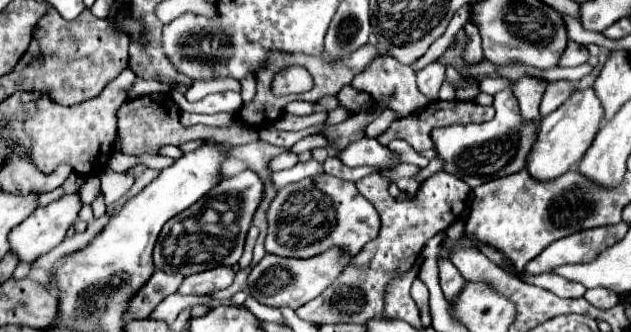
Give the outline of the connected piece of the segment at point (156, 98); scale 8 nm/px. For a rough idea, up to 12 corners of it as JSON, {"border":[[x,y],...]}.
{"border":[[164,93],[124,101],[120,151],[158,155],[164,145],[206,139],[244,145],[258,139],[246,125],[184,127]]}

